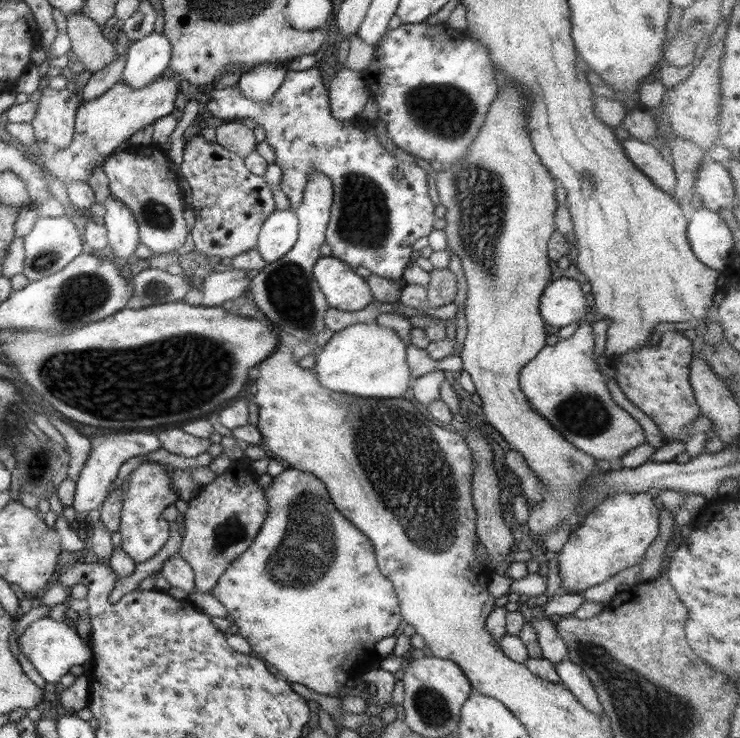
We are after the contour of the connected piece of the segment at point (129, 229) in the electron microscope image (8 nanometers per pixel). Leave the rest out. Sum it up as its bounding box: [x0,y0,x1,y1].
[99,195,139,266]

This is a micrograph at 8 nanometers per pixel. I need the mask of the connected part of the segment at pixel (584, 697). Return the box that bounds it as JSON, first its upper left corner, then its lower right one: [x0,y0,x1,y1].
[554,658,601,716]

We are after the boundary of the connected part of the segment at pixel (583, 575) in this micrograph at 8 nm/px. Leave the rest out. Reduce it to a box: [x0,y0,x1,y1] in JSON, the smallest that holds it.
[555,492,658,594]

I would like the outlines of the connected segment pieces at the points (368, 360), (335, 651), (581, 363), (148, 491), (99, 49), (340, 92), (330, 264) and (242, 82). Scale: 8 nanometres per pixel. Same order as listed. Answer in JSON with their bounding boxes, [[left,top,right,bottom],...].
[[315,324,411,398],[209,467,402,697],[519,322,646,461],[118,462,177,564],[65,14,117,72],[329,68,369,120],[312,255,373,312],[236,64,287,101]]

